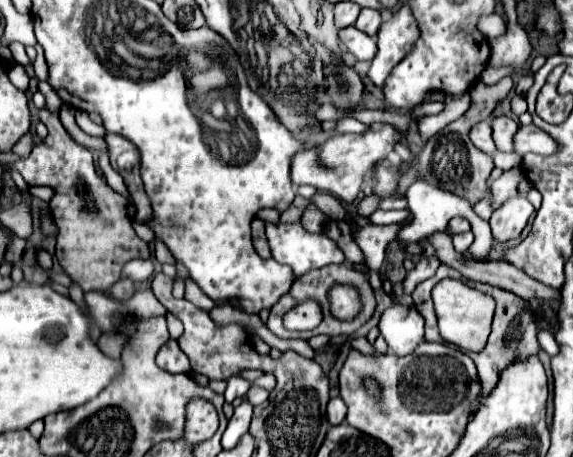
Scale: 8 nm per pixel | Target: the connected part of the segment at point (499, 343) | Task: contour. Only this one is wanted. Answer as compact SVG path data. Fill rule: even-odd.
M475 282L474 286L491 295L496 301L491 334L488 337L485 349L479 351L479 353L469 353L469 357L473 359L473 363L477 365L477 371L479 371L479 379L481 379L481 387L483 387L481 397L485 397L485 395L495 387L495 383L497 383L497 379L499 379L499 373L501 373L511 361L515 361L515 359L519 359L519 357L525 357L525 355L537 353L539 343L537 343L537 329L535 329L535 325L531 323L533 317L535 317L535 313L531 311L531 307L529 307L527 301L517 299L513 293L509 293L509 291L504 289L497 289L497 287L486 283ZM525 321L527 321L527 325L525 325ZM525 329L527 329L527 337L529 337L529 333L533 331L533 339L529 337L529 339L525 341Z

